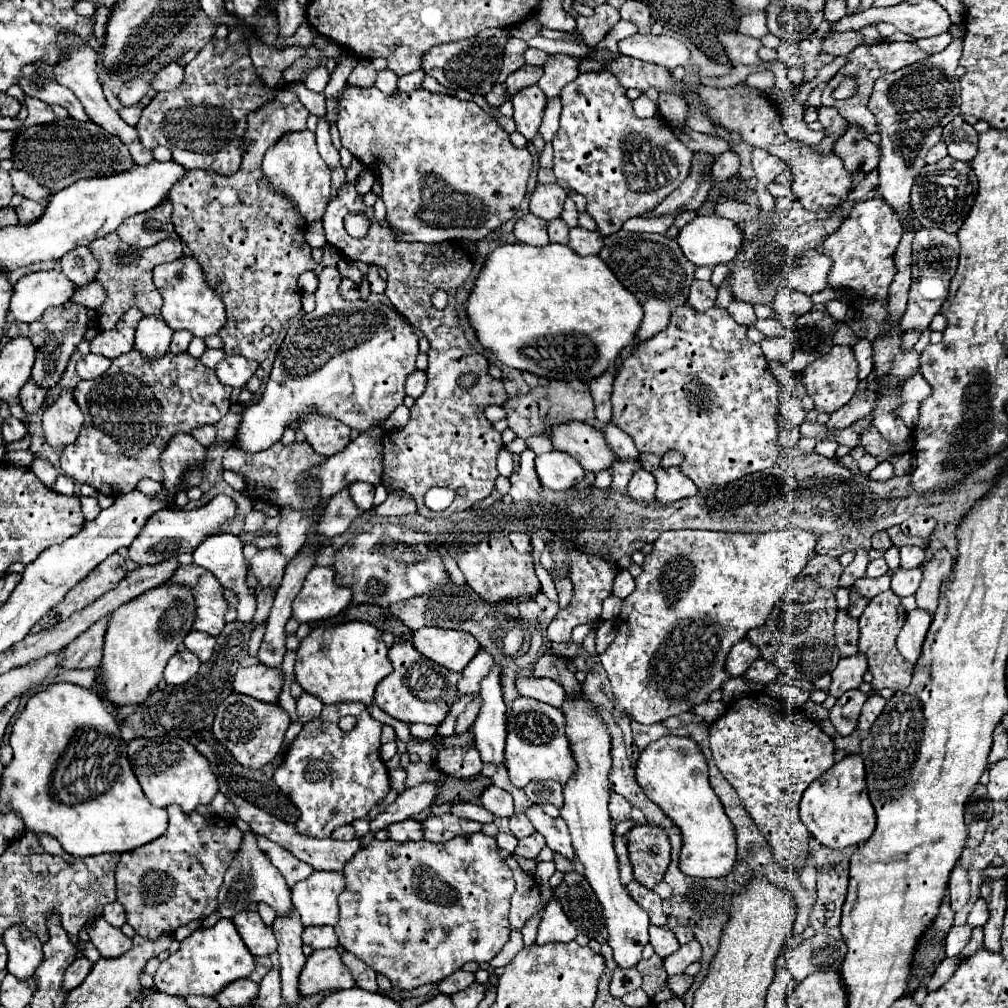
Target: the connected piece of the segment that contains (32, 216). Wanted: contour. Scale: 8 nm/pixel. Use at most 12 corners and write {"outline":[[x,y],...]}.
{"outline":[[24,198],[16,208],[20,224],[32,224],[44,212],[42,202]]}

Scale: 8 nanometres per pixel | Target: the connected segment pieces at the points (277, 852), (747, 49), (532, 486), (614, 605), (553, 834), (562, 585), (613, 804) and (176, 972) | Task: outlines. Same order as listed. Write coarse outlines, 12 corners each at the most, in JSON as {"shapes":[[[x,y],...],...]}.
{"shapes":[[[258,836],[260,848],[280,870],[286,884],[308,878],[314,870],[288,850]],[[722,34],[722,46],[738,64],[756,64],[760,40],[738,34]],[[534,450],[520,454],[520,472],[510,482],[512,500],[536,500],[540,480]],[[610,595],[603,601],[603,620],[614,620],[622,600]],[[540,806],[526,816],[548,848],[576,860],[568,826],[562,818],[544,814]],[[560,578],[554,584],[558,604],[566,608],[572,600],[572,582]],[[620,794],[610,796],[610,818],[630,820],[630,802]],[[228,918],[180,942],[154,976],[172,996],[216,996],[254,972]]]}

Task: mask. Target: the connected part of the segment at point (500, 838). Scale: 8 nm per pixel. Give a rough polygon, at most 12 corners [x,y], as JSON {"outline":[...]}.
{"outline":[[498,832],[496,838],[498,846],[514,852],[518,844],[516,836]]}

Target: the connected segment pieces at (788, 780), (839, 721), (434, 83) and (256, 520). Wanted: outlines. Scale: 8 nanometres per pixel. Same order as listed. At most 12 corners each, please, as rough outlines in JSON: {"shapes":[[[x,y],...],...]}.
{"shapes":[[[746,694],[710,748],[782,866],[810,856],[804,790],[832,738]],[[860,690],[838,698],[830,722],[838,734],[854,732],[866,698]],[[426,75],[421,86],[432,93],[454,95],[435,78]],[[252,510],[242,530],[258,534],[266,522],[266,514]]]}

